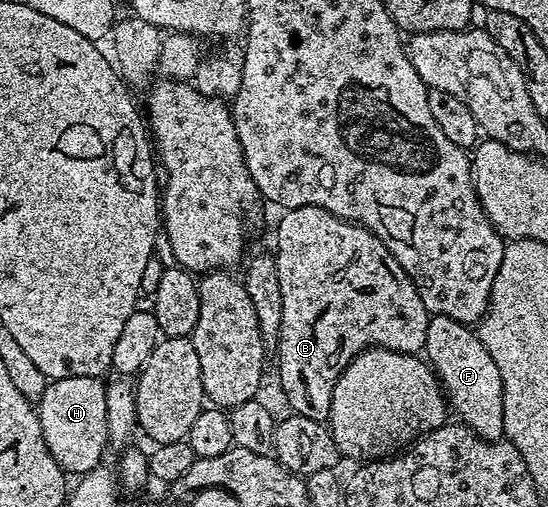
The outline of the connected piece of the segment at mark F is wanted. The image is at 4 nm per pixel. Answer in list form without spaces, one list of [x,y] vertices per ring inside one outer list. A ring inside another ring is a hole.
[[[431,315],[426,328],[426,344],[422,351],[432,371],[440,380],[449,407],[463,425],[468,426],[487,442],[504,438],[504,389],[502,372],[490,357],[490,352],[469,323],[450,320],[450,316]]]

